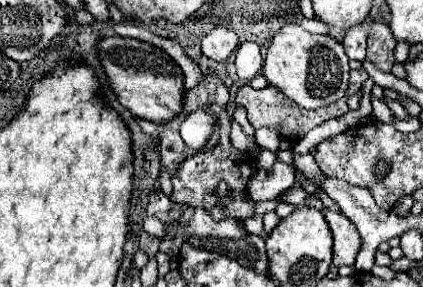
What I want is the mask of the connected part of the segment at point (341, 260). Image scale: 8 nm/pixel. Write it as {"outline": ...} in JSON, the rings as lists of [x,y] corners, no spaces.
{"outline":[[[322,210],[330,230],[334,234],[334,258],[332,264],[338,266],[354,266],[356,254],[360,252],[360,238],[358,230],[354,230],[354,224],[340,212],[334,210]]]}

